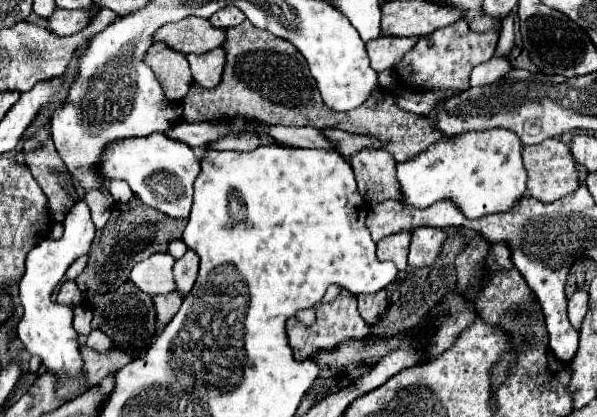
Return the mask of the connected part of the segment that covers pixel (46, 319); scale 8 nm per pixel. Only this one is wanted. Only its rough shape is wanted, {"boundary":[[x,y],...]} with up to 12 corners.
{"boundary":[[79,201],[61,239],[27,255],[17,335],[55,377],[55,397],[89,391],[73,309],[51,301],[96,228]]}

